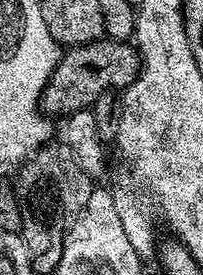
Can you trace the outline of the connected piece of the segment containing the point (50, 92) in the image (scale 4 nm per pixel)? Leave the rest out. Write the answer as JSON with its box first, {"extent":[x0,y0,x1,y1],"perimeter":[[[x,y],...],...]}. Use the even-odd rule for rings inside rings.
{"extent":[41,38,141,118],"perimeter":[[[101,38],[94,43],[75,45],[61,57],[54,74],[48,79],[41,96],[41,109],[54,118],[85,110],[92,107],[98,97],[128,88],[141,70],[141,57],[127,41]]]}

